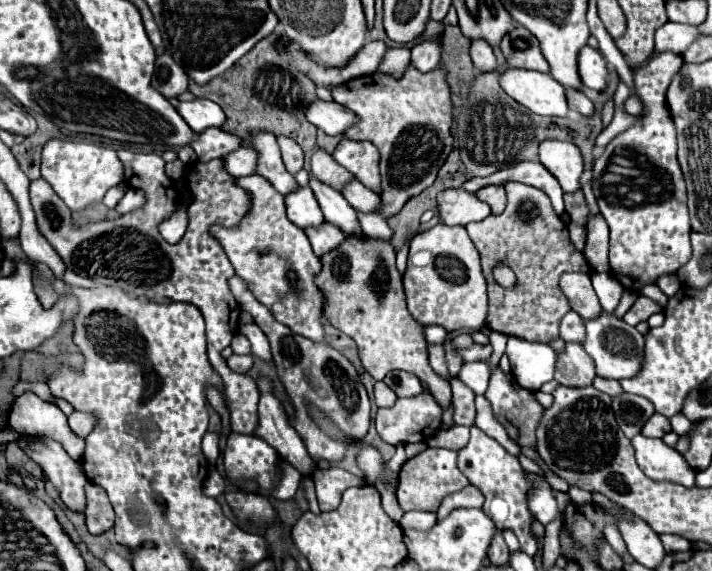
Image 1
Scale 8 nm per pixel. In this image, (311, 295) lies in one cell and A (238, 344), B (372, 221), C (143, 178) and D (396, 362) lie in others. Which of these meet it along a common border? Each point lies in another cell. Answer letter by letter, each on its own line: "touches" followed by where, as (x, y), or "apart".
A: apart
B: apart
C: touches (230, 226)
D: touches (318, 288)

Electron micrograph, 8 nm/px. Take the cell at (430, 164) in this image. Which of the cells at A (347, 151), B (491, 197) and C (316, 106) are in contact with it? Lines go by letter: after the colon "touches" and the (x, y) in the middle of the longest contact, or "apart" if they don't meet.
A: touches (378, 155)
B: apart
C: touches (348, 109)

